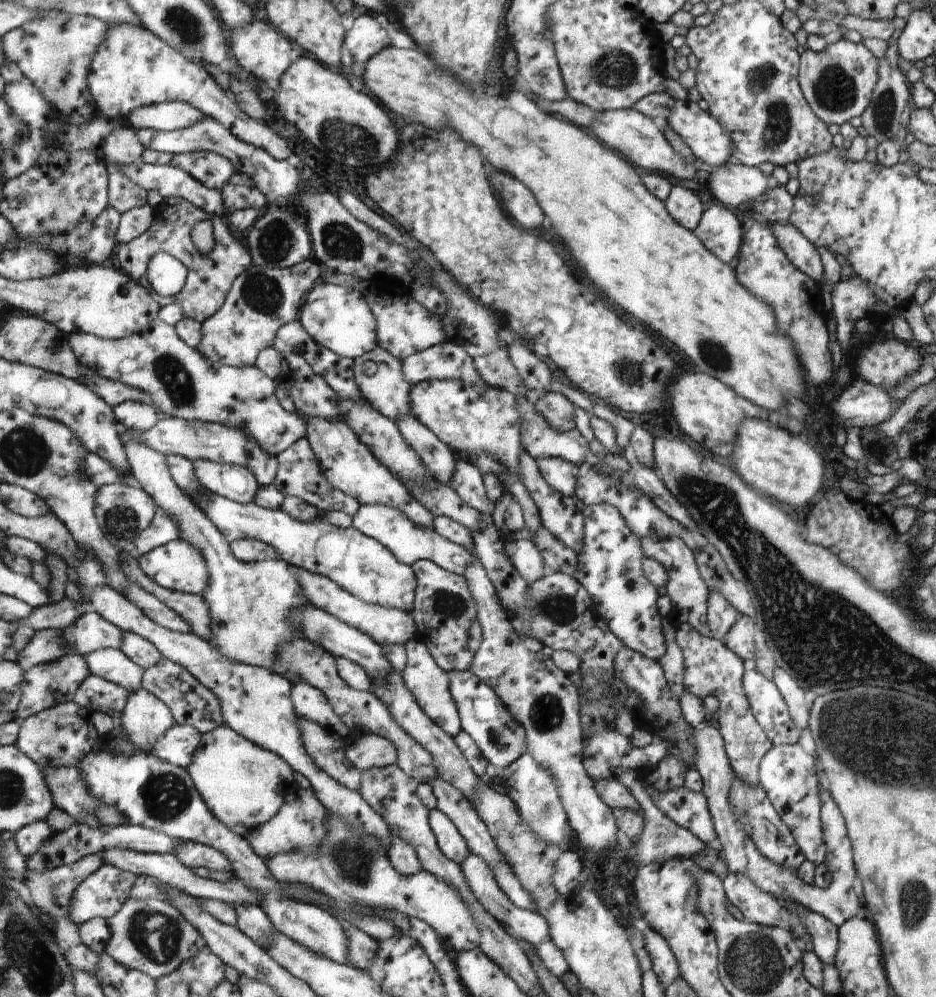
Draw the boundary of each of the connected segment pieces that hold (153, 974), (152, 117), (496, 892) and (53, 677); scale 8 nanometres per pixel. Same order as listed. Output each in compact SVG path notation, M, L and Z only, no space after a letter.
M128 898L108 921L110 940L106 953L121 966L138 970L154 981L175 973L184 960L195 958L206 947L200 932L170 903L160 898Z
M176 100L173 102L162 102L154 106L140 106L132 110L127 122L134 130L152 128L163 132L173 132L190 128L205 118L192 104Z
M470 853L465 861L460 865L462 875L466 880L467 886L470 888L472 895L475 895L476 901L489 910L490 914L496 918L496 921L502 925L506 933L514 938L522 938L530 945L538 946L544 938L548 938L550 934L550 926L546 922L544 916L530 910L523 910L517 908L510 900L504 895L504 892L498 887L493 873L486 862L477 856L477 854Z
M70 654L52 663L34 666L24 674L26 680L23 685L22 702L14 713L15 720L19 723L42 710L73 701L80 684L88 678L90 670L82 655Z

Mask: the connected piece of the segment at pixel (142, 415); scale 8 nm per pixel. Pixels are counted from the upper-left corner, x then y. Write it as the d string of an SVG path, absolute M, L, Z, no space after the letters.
M124 401L113 408L113 414L122 427L138 432L154 428L162 416L154 407L137 401Z

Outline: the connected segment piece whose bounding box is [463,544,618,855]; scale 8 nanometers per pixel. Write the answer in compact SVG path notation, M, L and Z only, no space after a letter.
M474 544L468 550L470 551L472 562L466 566L463 578L467 580L468 590L470 590L472 598L474 598L474 602L476 602L477 622L482 628L483 635L480 647L474 653L470 671L496 692L496 696L502 700L506 709L510 710L516 722L526 732L525 752L532 754L532 757L536 758L536 762L540 762L540 766L550 770L550 774L552 774L552 778L556 782L558 796L560 796L560 802L564 806L563 810L568 818L569 826L578 835L578 840L596 855L602 855L610 846L618 844L615 834L618 826L612 809L602 802L600 796L596 793L593 780L588 777L582 763L585 744L579 714L580 688L576 687L574 682L570 680L569 674L564 674L562 670L554 665L552 661L554 650L552 648L548 648L546 644L542 644L537 639L524 636L524 634L513 629L511 622L507 618L507 612L501 605L496 590L486 575L484 566L480 564L480 560L476 557Z

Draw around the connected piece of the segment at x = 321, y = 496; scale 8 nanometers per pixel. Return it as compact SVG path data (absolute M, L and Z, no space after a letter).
M300 438L291 448L284 450L279 455L278 464L278 476L275 478L273 486L279 488L285 496L296 496L316 509L326 512L342 511L350 517L354 517L360 509L361 505L352 496L347 496L328 482L326 476L322 474L320 462L316 454L312 452L310 442L306 438Z

